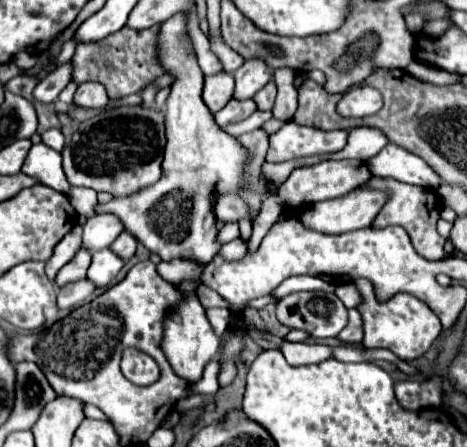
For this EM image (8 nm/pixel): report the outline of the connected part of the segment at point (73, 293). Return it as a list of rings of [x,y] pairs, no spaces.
[[[82,279],[78,283],[68,283],[68,285],[60,287],[58,289],[58,309],[80,307],[94,289],[96,287],[88,279]]]

